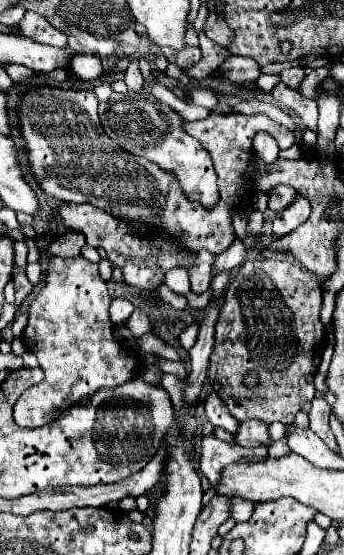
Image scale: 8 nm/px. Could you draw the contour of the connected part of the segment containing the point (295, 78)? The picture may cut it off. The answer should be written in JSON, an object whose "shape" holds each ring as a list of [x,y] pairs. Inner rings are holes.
{"shape":[[[288,68],[288,70],[280,72],[280,78],[282,78],[282,82],[286,86],[298,90],[300,84],[302,84],[302,80],[304,80],[304,70],[302,68]]]}

